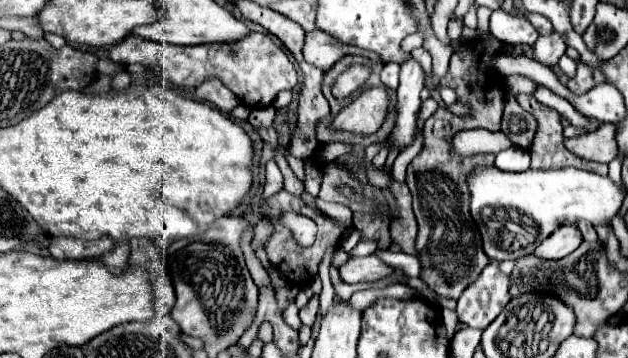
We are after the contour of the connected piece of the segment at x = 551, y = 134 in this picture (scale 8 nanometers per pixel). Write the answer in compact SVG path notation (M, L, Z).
M515 95L515 97L519 101L519 105L525 111L529 111L539 123L535 139L533 139L533 143L529 147L531 167L533 169L577 167L577 169L593 171L593 173L599 173L599 175L607 175L607 165L575 157L575 153L571 153L565 147L561 115L555 109L541 105L539 101L535 101L533 95Z

